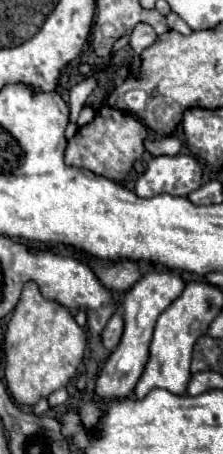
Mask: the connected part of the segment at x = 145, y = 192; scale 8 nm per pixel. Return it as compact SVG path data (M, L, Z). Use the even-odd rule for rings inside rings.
M191 154L157 156L149 162L143 176L137 178L135 192L141 198L153 198L159 194L189 196L201 186L203 168Z

